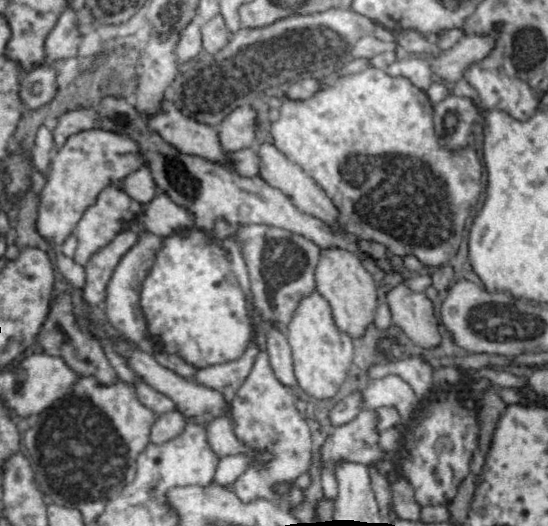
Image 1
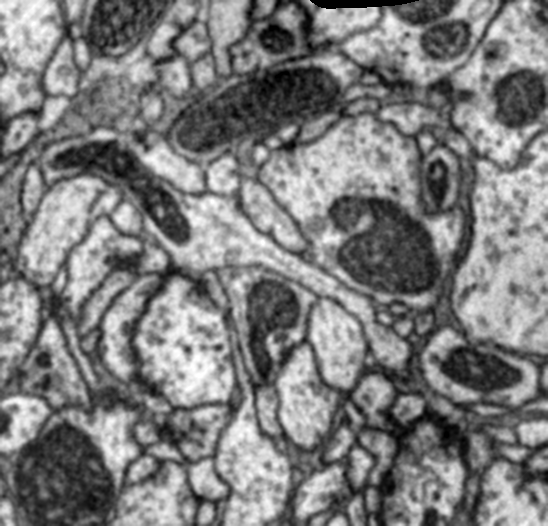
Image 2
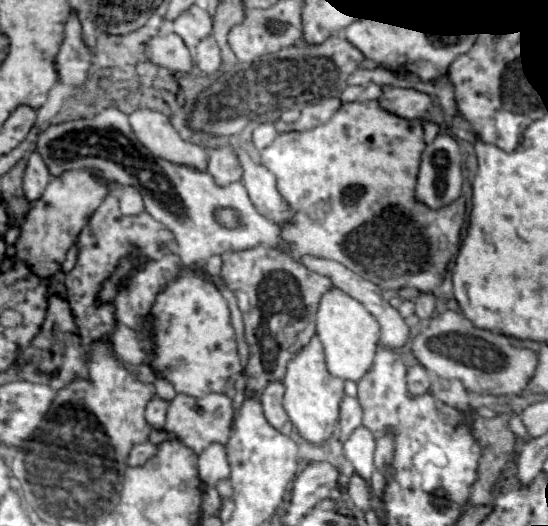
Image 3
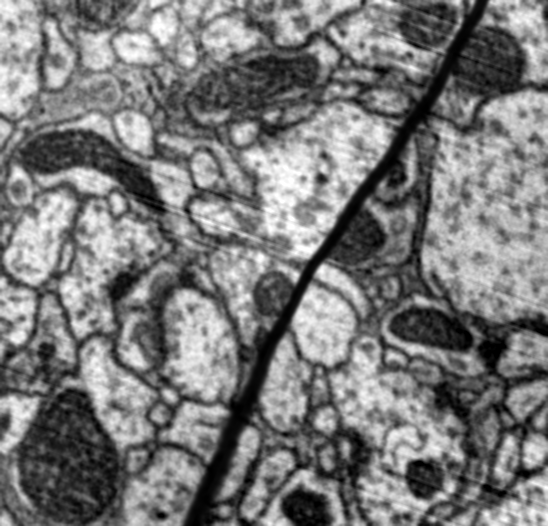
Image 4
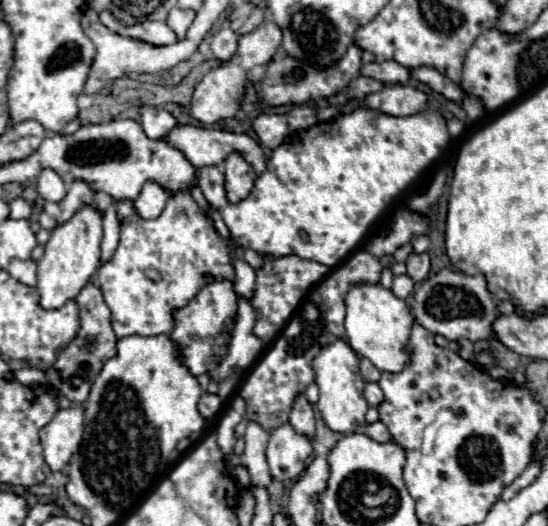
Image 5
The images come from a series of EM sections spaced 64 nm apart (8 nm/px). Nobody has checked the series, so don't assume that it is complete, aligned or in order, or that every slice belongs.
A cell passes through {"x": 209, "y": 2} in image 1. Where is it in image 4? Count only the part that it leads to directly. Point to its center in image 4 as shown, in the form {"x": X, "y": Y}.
{"x": 165, "y": 25}

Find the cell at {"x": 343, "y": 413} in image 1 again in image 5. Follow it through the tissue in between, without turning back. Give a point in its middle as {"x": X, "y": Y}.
{"x": 370, "y": 374}

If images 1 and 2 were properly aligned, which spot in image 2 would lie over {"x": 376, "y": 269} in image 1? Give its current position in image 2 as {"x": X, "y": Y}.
{"x": 363, "y": 313}

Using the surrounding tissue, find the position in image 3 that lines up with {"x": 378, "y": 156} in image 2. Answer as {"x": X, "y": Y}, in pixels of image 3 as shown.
{"x": 383, "y": 141}

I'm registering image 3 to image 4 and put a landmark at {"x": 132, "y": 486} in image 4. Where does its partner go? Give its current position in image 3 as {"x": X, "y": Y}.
{"x": 130, "y": 480}

